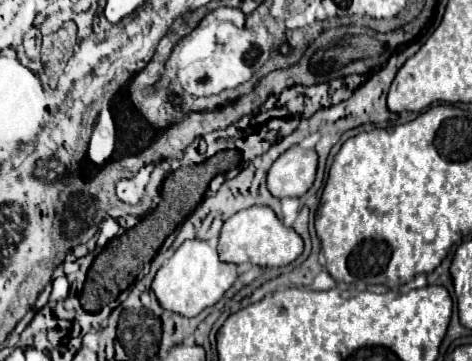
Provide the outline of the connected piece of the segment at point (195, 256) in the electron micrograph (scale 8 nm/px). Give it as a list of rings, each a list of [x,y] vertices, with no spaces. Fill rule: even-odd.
[[[187,240],[157,270],[151,288],[161,308],[181,316],[197,316],[203,308],[213,306],[217,300],[221,300],[221,296],[231,288],[235,278],[237,278],[237,266],[221,262],[217,250],[209,242]]]

